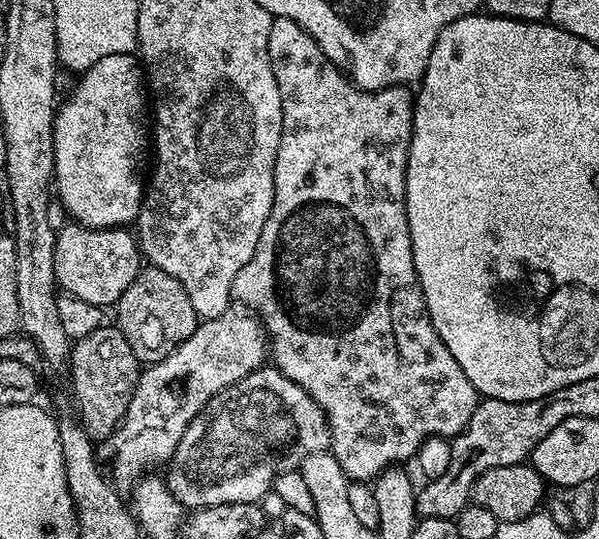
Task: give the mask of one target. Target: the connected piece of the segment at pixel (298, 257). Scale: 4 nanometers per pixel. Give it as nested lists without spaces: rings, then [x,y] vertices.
[[[273,17],[268,36],[268,58],[282,99],[282,139],[278,147],[278,159],[274,163],[274,203],[250,263],[246,263],[246,267],[242,267],[234,279],[232,301],[241,301],[248,308],[245,310],[258,318],[270,342],[270,357],[276,360],[273,361],[275,368],[280,369],[282,375],[294,379],[294,383],[301,385],[322,407],[324,420],[328,422],[332,436],[330,452],[344,474],[352,481],[372,483],[384,470],[406,463],[404,461],[411,462],[431,437],[451,439],[461,433],[482,400],[474,383],[470,383],[466,371],[458,367],[458,359],[450,355],[446,343],[442,343],[434,323],[428,318],[426,299],[416,274],[406,205],[408,152],[416,111],[414,93],[403,85],[391,85],[389,89],[375,91],[359,89],[294,19]]]

